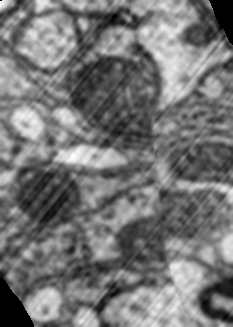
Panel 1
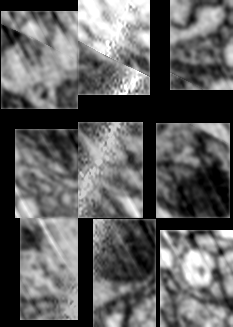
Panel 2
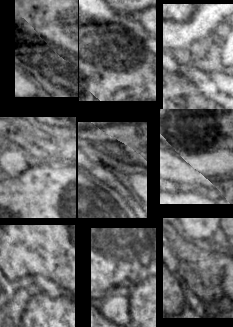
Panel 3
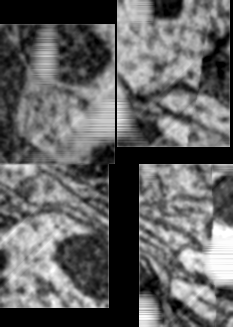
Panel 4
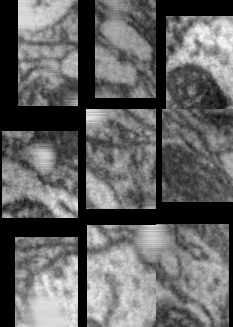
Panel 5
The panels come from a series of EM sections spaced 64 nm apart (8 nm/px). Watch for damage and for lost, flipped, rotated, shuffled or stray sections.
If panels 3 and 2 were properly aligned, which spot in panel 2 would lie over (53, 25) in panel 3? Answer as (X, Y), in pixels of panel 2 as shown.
(60, 104)

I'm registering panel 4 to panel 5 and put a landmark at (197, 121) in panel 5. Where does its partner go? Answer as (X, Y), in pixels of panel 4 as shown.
(76, 206)

